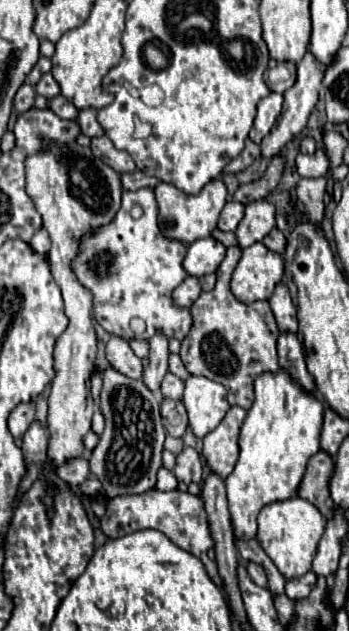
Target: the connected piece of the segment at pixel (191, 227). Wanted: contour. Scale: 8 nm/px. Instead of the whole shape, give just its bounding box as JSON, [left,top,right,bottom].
[154,179,228,245]

